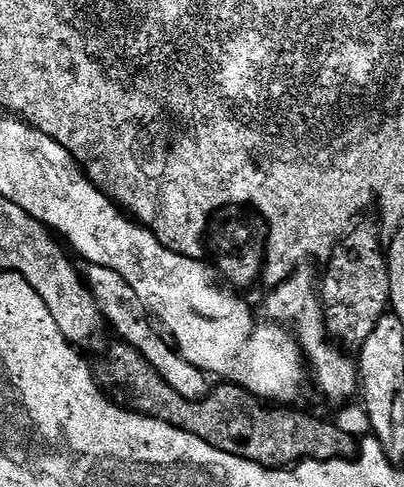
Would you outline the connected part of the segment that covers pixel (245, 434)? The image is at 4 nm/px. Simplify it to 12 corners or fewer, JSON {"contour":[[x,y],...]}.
{"contour":[[128,343],[94,364],[130,411],[271,470],[352,459],[331,421],[230,381],[182,397]]}

